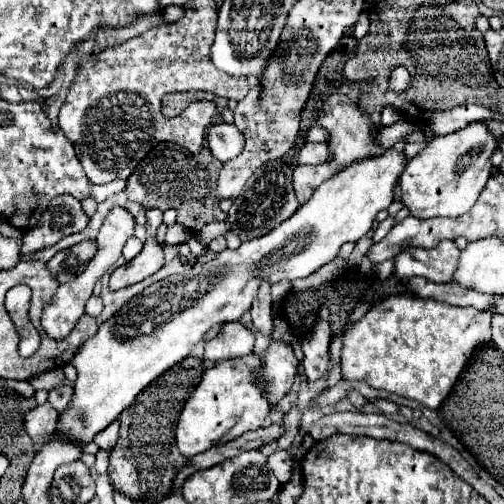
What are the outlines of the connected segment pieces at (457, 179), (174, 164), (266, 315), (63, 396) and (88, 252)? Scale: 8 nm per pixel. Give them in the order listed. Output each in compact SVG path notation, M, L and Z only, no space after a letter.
M475 121L469 123L467 127L449 133L445 137L433 137L425 149L421 149L411 163L405 167L401 173L401 189L403 189L403 203L409 207L409 213L419 219L429 219L429 217L459 217L475 205L475 199L479 197L479 191L485 187L487 179L491 177L491 155L499 149L503 143L503 137L495 137L485 121Z
M157 143L145 159L139 161L131 177L127 179L127 197L131 201L141 203L145 209L177 209L179 217L177 223L185 225L193 233L199 231L205 223L211 221L225 221L227 215L219 209L219 201L215 201L215 179L219 175L219 169L223 163L215 159L205 145L201 153L193 155L187 151L173 149L165 143Z
M263 283L263 289L259 289L259 295L253 303L253 309L251 309L251 317L253 317L253 327L257 331L261 331L265 337L271 337L273 335L273 311L271 311L271 293L269 293L269 287L267 283Z
M65 383L65 385L61 385L61 387L53 389L53 391L49 391L49 399L47 399L47 403L49 403L57 413L61 413L63 407L67 407L71 395L73 395L73 387L71 387L69 383Z
M83 241L79 245L73 245L73 247L57 253L47 263L47 269L51 271L51 277L55 277L55 281L59 285L69 283L85 271L85 267L93 255L95 255L95 241Z

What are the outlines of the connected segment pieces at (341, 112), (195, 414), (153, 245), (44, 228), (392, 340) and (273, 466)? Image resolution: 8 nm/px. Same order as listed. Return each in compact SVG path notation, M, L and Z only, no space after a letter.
M343 81L325 101L323 109L321 109L321 117L317 117L317 125L321 125L323 129L329 131L329 139L327 139L327 147L329 147L329 155L331 159L319 165L297 165L293 171L293 185L295 185L295 195L297 201L303 205L311 193L317 189L317 185L321 185L325 179L337 175L339 171L351 167L353 163L359 163L363 159L369 157L377 157L381 153L385 153L385 147L381 147L377 143L377 135L379 129L375 127L375 123L371 121L371 115L365 113L359 105L359 97L361 97L361 85L359 83L351 83L351 81Z
M257 355L227 359L203 373L199 385L181 411L175 431L177 447L185 457L193 457L215 445L229 443L245 431L255 431L261 427L263 419L271 411L271 403L261 391L259 383L255 383L259 373L263 371L263 365L259 361L261 359Z
M149 229L151 233L147 233L147 240L143 251L131 259L129 263L117 267L111 277L109 277L109 289L117 291L129 285L135 285L139 281L143 281L145 277L153 275L157 269L161 269L161 265L165 263L163 259L163 247L156 241L157 229Z
M59 195L41 213L37 225L23 235L23 255L53 247L63 237L83 231L87 223L89 217L85 215L81 201L73 195Z
M391 295L385 301L371 307L345 335L341 353L341 373L345 379L365 379L375 389L387 389L395 395L403 395L423 403L429 409L437 409L451 393L459 375L475 355L479 347L493 343L491 317L493 309L477 311L475 307L453 307L435 299L417 299L413 295Z
M277 449L267 457L267 467L275 473L275 477L281 483L287 483L291 479L291 469L293 469L293 459L285 449Z

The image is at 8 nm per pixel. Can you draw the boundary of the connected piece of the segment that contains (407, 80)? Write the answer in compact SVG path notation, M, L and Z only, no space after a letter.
M395 67L391 71L391 77L389 77L389 87L393 91L407 91L411 87L411 73L407 71L407 67Z

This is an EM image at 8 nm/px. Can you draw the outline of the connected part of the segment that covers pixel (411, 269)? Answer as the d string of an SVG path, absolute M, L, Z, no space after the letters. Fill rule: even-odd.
M441 241L435 249L405 247L393 257L397 277L425 277L433 283L447 283L457 267L457 259L459 247L453 241Z

